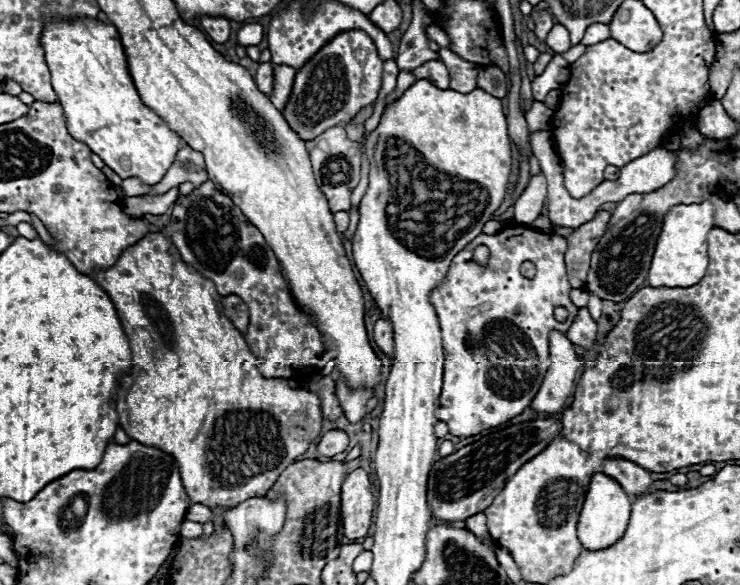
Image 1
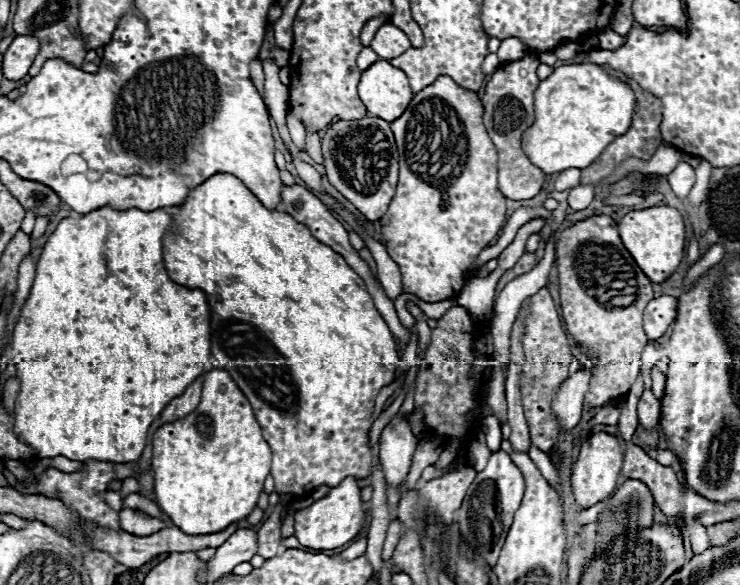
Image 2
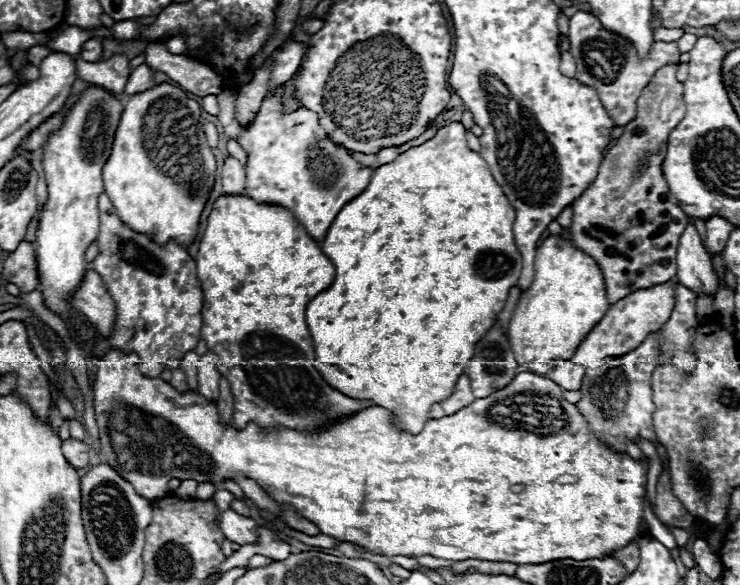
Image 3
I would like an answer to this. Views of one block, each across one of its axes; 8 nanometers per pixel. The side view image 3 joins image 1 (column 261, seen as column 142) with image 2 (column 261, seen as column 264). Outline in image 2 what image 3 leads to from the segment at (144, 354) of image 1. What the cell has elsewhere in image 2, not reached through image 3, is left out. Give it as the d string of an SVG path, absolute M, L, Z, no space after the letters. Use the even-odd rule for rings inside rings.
M226 370L208 372L204 378L198 408L184 420L162 424L156 430L152 444L154 444L152 470L154 470L156 504L186 534L216 534L216 530L224 530L232 522L244 520L256 508L262 484L270 474L272 452L266 440L262 438L250 402L246 400L246 396Z

